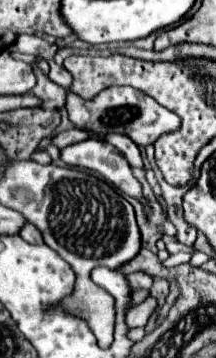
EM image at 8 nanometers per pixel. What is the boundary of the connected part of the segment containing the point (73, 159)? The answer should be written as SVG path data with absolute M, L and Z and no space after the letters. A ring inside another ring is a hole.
M87 138L61 150L61 160L73 168L87 168L103 176L105 182L113 184L121 192L145 202L141 196L141 184L131 174L127 158L107 140Z

